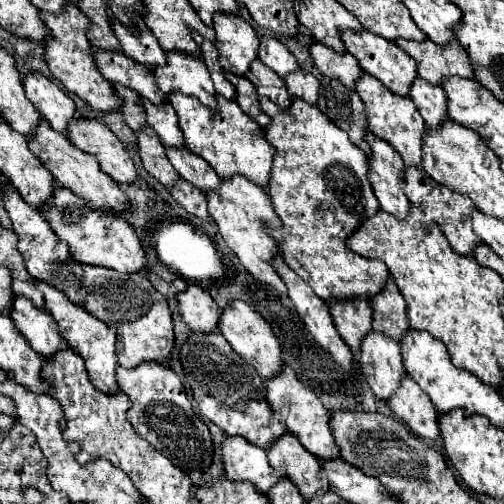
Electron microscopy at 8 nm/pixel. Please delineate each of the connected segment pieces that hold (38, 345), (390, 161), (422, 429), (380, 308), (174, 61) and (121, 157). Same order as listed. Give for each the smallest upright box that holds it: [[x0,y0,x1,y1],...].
[[10,298,70,358],[366,134,410,220],[388,376,440,440],[368,278,410,340],[152,52,216,110],[68,118,136,186]]

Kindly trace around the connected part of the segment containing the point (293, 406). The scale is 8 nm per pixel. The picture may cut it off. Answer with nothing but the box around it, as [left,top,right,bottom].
[266,366,340,462]

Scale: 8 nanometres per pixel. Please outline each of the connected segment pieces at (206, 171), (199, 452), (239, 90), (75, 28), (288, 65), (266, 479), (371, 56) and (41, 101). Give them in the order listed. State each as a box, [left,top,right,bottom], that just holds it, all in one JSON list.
[[166,148,220,190],[118,362,214,484],[226,72,268,126],[40,6,122,112],[258,36,298,76],[222,436,284,492],[340,28,416,96],[24,72,76,136]]

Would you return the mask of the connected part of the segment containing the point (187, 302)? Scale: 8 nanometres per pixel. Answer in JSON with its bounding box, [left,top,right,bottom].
[178,284,220,332]

